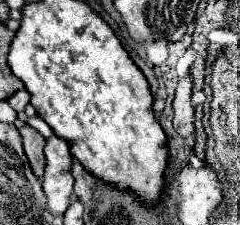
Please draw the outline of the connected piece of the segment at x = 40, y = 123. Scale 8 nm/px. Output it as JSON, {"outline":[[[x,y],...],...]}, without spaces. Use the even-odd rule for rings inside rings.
{"outline":[[[32,116],[32,118],[28,118],[26,122],[28,122],[28,124],[30,124],[34,130],[38,130],[38,132],[40,132],[44,138],[50,138],[50,136],[54,134],[54,132],[50,130],[50,126],[48,126],[48,124],[46,124],[46,122],[44,122],[40,116]]]}

